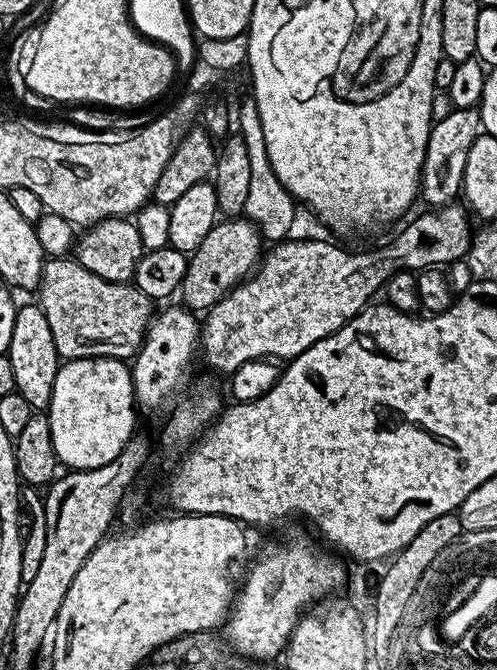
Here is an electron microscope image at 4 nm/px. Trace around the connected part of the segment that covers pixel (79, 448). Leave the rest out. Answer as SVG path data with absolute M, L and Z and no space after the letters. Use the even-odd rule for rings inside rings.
M115 356L64 360L54 378L54 394L46 410L57 461L68 470L114 462L137 431L136 412L132 370L125 361Z

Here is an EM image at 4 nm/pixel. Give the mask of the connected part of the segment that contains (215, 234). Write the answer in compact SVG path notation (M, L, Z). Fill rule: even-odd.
M224 218L216 223L188 256L186 276L178 293L179 299L184 299L183 307L196 314L207 313L231 288L247 280L262 259L260 236L261 229L247 218Z

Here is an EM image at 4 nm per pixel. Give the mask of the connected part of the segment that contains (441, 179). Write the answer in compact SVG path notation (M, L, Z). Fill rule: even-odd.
M453 108L445 119L433 123L426 142L426 158L420 171L420 196L428 203L425 205L443 208L461 195L466 157L470 154L470 146L474 146L474 138L481 132L480 114L476 108Z

